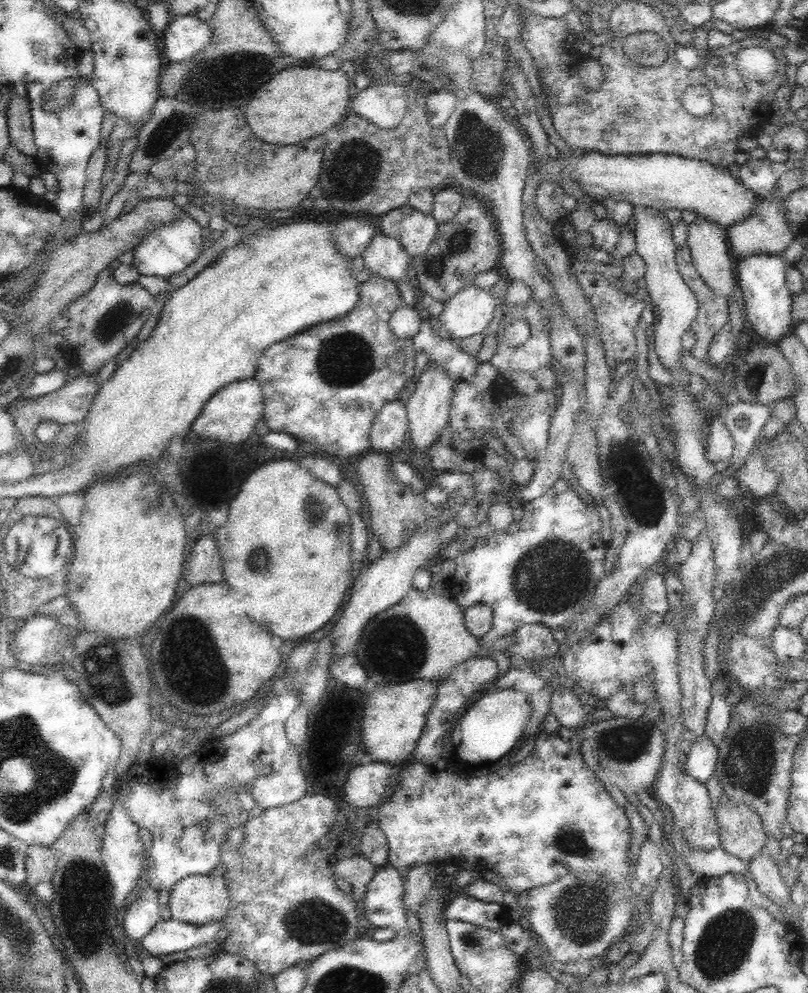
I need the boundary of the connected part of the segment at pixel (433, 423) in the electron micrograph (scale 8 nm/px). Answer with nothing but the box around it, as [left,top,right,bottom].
[407,364,454,452]

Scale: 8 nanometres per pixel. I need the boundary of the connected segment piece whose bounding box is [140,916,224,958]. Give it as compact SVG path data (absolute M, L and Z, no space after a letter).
M170 916L168 919L163 918L158 921L158 924L155 924L154 928L144 935L140 942L144 952L164 958L166 954L184 952L184 950L198 948L214 941L214 936L222 928L222 924L224 924L224 918L203 925L193 925L174 920Z

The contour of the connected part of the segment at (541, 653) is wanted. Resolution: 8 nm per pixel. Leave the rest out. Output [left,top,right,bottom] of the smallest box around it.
[505,622,559,665]

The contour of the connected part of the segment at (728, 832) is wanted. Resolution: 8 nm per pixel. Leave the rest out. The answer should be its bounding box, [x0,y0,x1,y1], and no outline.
[716,794,766,863]

